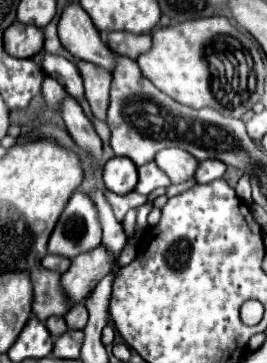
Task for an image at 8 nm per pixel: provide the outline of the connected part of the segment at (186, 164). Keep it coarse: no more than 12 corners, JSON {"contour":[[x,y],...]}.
{"contour":[[182,148],[160,150],[156,164],[172,184],[194,176],[198,160]]}

